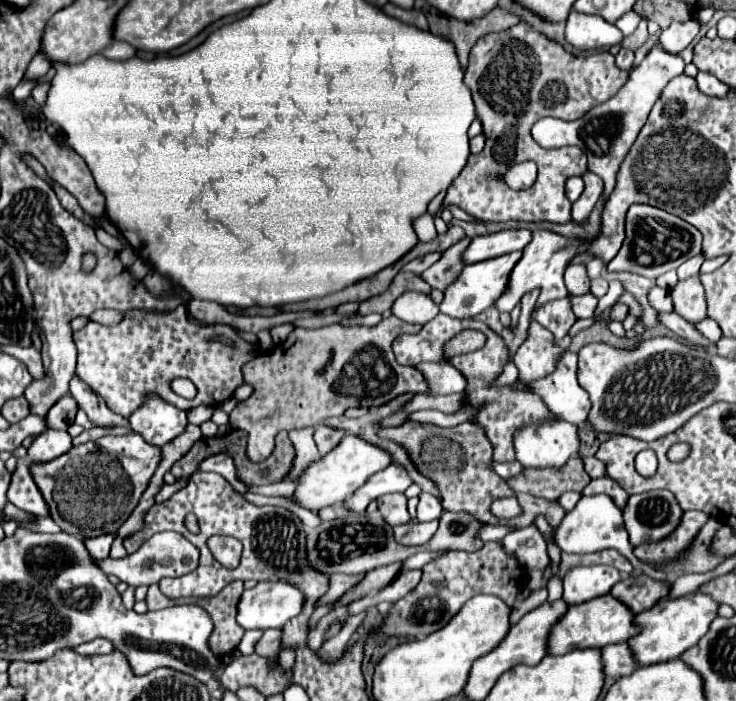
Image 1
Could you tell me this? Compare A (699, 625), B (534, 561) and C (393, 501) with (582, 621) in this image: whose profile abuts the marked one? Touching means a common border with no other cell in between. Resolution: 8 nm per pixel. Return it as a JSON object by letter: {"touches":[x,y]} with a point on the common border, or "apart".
{"A":{"touches":[634,626]},"B":"apart","C":"apart"}

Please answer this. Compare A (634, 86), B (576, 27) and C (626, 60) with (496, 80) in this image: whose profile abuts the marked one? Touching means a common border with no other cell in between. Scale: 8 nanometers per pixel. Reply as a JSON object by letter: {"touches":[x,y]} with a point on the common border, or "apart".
{"A":{"touches":[584,113]},"B":{"touches":[596,51]},"C":{"touches":[619,67]}}

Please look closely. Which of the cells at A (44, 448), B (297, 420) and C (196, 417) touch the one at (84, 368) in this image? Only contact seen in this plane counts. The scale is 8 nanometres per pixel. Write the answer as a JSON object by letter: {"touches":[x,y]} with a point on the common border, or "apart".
{"A":"apart","B":{"touches":[243,366]},"C":{"touches":[200,405]}}

